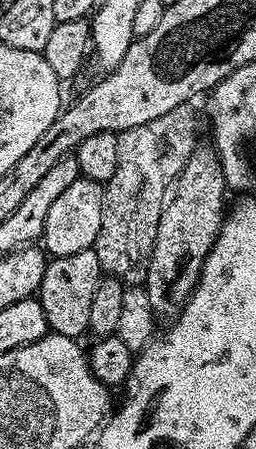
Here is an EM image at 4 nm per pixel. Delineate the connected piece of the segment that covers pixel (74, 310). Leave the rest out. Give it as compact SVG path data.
M94 248L48 259L45 278L41 278L37 293L41 310L45 310L48 329L62 336L82 337L82 332L86 333L89 329L93 290L97 290L100 279L101 269Z

